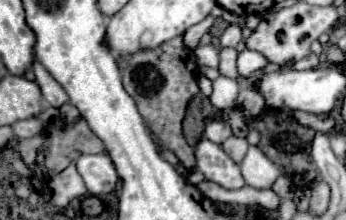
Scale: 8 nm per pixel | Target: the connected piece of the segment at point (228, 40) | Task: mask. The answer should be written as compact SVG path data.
M232 24L232 26L228 26L228 28L224 30L224 34L220 36L220 46L222 46L222 48L226 48L226 46L232 46L232 48L234 48L240 40L242 40L240 26Z

